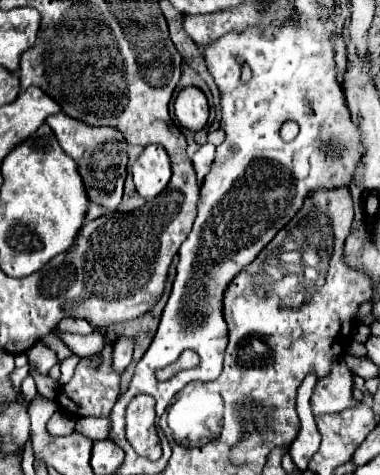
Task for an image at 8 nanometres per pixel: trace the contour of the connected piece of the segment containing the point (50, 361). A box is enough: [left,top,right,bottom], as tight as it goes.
[26,341,58,375]

